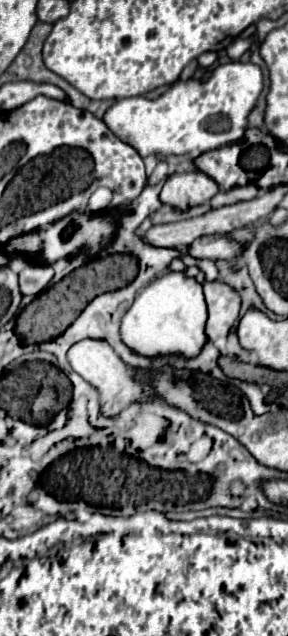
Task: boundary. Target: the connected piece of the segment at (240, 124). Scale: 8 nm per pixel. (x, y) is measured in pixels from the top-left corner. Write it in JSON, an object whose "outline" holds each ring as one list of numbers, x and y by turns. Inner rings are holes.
{"outline":[[228,62,216,66,206,82,200,78,176,80,164,94,150,100,146,96,116,100,104,114,106,126,126,144,134,146,142,158,150,154,182,156,194,150,200,154,226,144,244,142,248,116,264,90,262,68,248,62]]}

